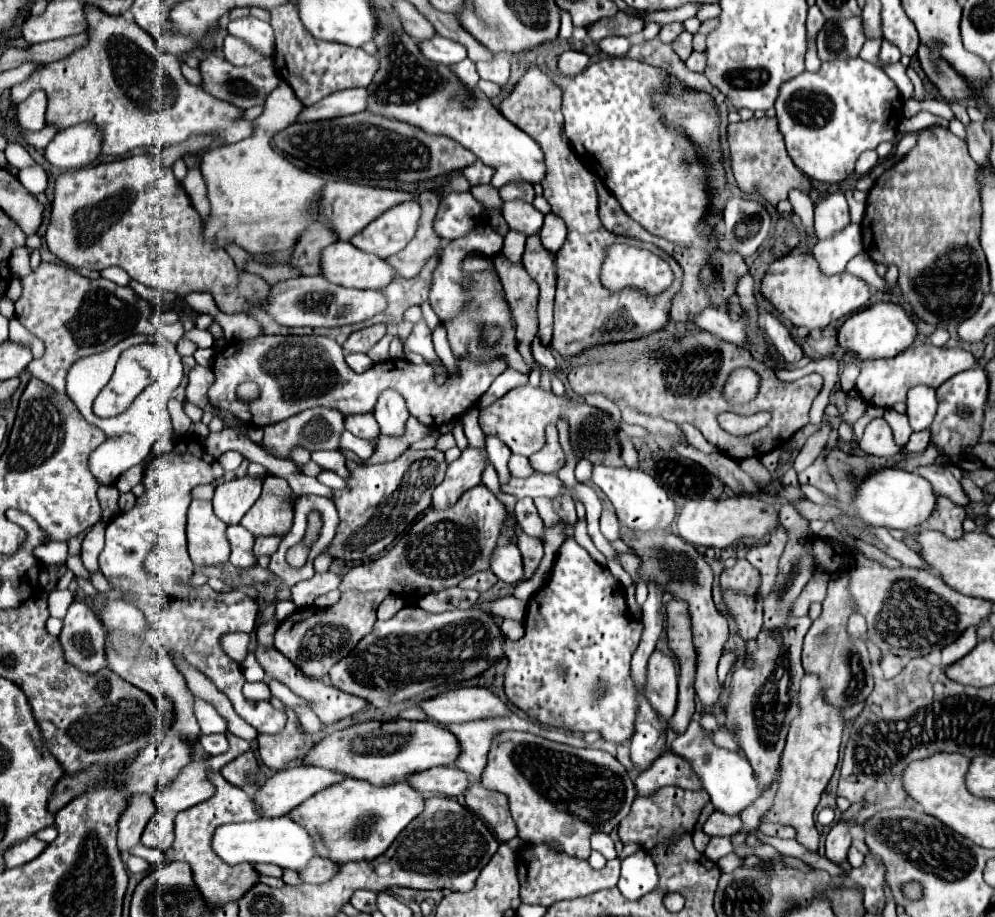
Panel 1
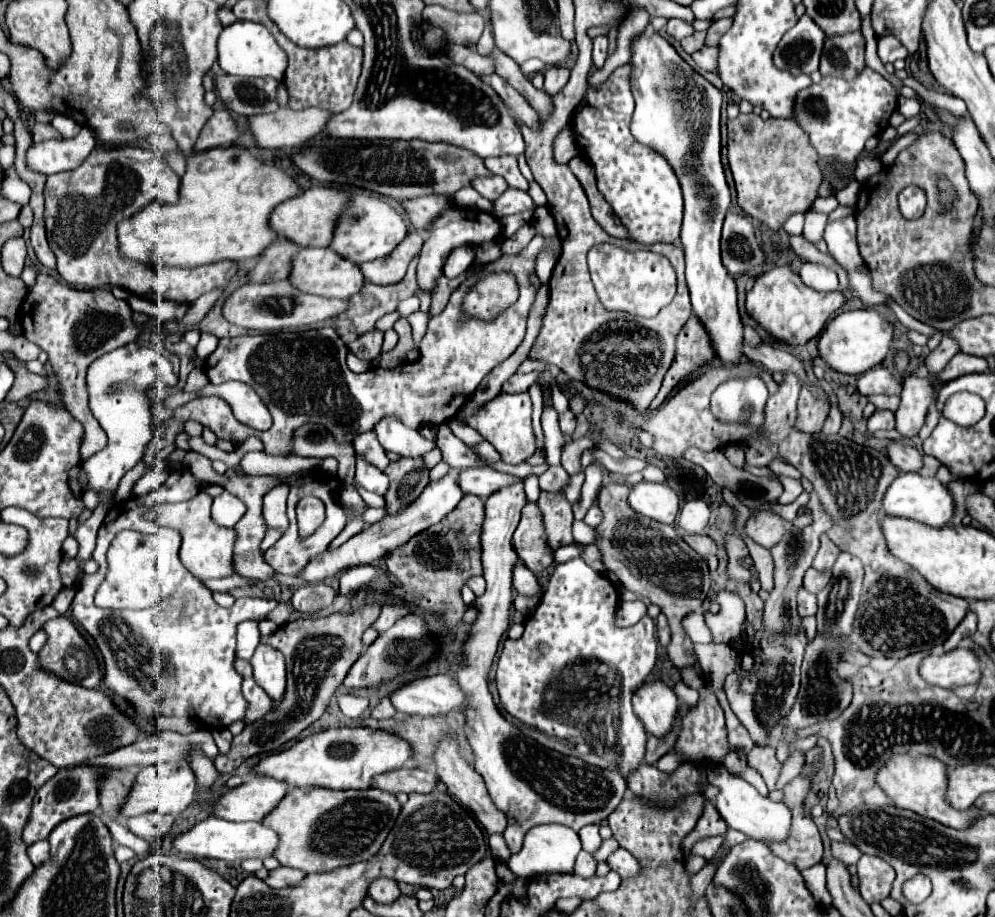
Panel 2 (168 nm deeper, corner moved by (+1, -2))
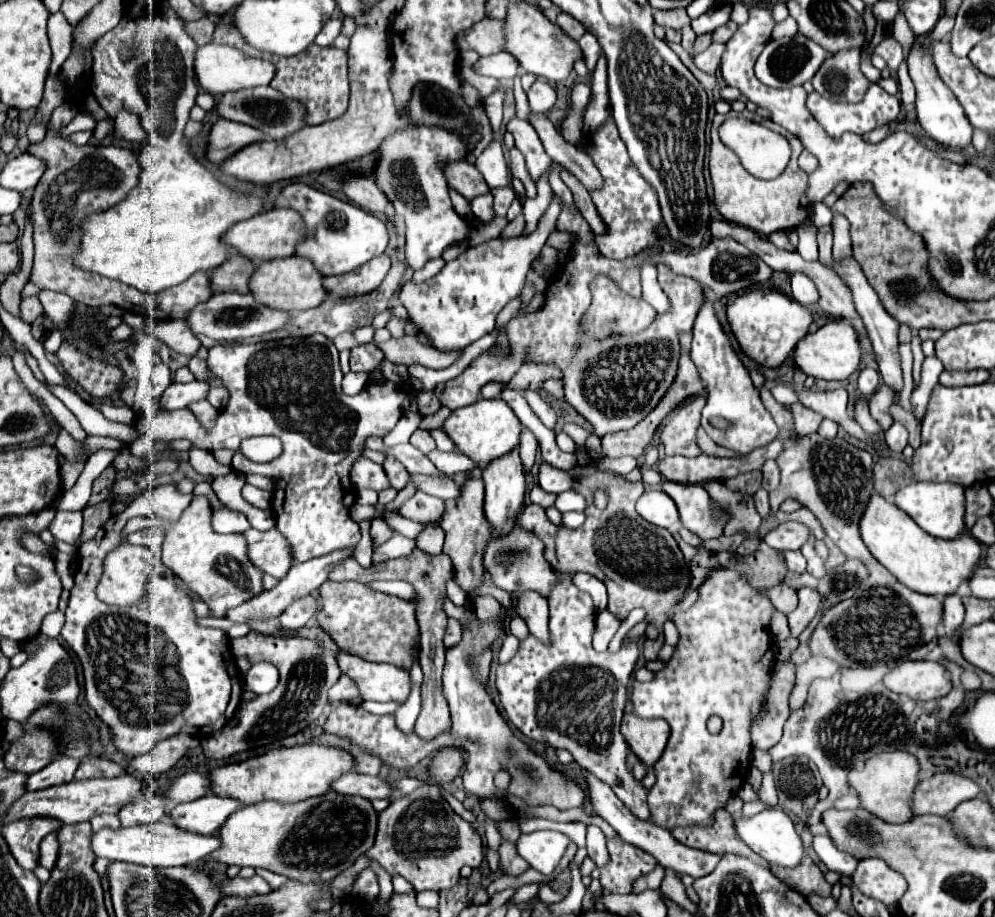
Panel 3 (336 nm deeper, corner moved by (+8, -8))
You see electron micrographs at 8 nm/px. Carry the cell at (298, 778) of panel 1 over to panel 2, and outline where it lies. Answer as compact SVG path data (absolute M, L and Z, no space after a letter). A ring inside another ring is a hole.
M253 777L235 789L227 789L227 793L215 801L213 815L227 821L261 821L287 793L287 783L269 777Z

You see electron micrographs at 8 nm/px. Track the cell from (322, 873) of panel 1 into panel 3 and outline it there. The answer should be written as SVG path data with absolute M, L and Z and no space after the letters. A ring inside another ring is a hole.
M258 875L250 877L250 879L242 879L242 877L234 877L228 879L228 883L224 887L220 887L222 895L240 895L240 897L252 897L252 895L264 895L268 891L272 891L272 887Z

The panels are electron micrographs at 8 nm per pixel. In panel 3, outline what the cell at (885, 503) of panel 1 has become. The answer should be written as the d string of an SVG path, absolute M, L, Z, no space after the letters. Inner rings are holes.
M910 483L902 487L894 497L892 503L896 503L898 509L908 513L926 533L934 537L956 537L962 533L964 525L964 487L956 487L954 483Z

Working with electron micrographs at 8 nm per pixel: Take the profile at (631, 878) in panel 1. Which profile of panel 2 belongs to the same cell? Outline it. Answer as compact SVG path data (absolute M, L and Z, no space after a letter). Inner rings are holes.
M617 849L607 857L607 865L611 867L611 871L619 873L621 877L637 877L639 875L639 863L637 859L625 851L625 849Z

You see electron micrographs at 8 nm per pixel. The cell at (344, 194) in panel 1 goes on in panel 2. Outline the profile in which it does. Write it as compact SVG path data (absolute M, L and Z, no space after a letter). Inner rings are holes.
M317 185L317 187L303 191L299 197L279 203L269 217L269 225L273 225L279 237L285 237L301 247L327 247L333 237L335 221L339 213L345 209L345 203L347 203L345 191Z

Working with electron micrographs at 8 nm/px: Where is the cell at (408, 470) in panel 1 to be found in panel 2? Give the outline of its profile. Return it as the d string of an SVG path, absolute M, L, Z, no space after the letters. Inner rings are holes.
M421 457L393 461L385 469L385 475L391 479L389 491L385 495L385 509L389 515L407 507L429 485L429 471L425 469Z

